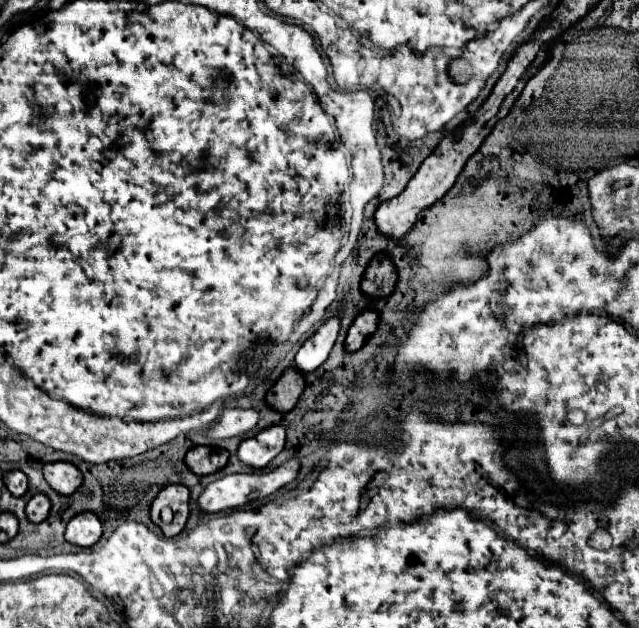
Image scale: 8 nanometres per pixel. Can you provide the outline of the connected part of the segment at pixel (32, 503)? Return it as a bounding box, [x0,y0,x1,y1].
[26,493,50,523]

